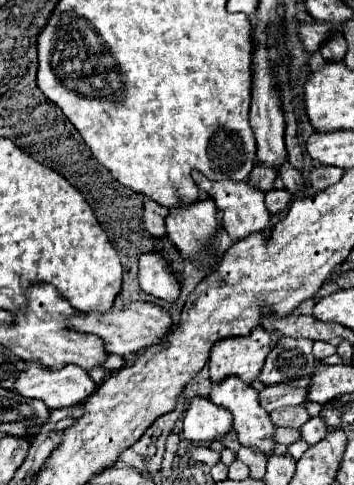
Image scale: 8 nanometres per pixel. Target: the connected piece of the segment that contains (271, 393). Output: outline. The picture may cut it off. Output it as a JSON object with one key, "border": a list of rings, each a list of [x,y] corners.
{"border":[[[275,383],[273,387],[263,387],[259,391],[259,401],[265,411],[273,411],[287,405],[301,405],[305,401],[307,389],[291,387],[289,383]]]}

